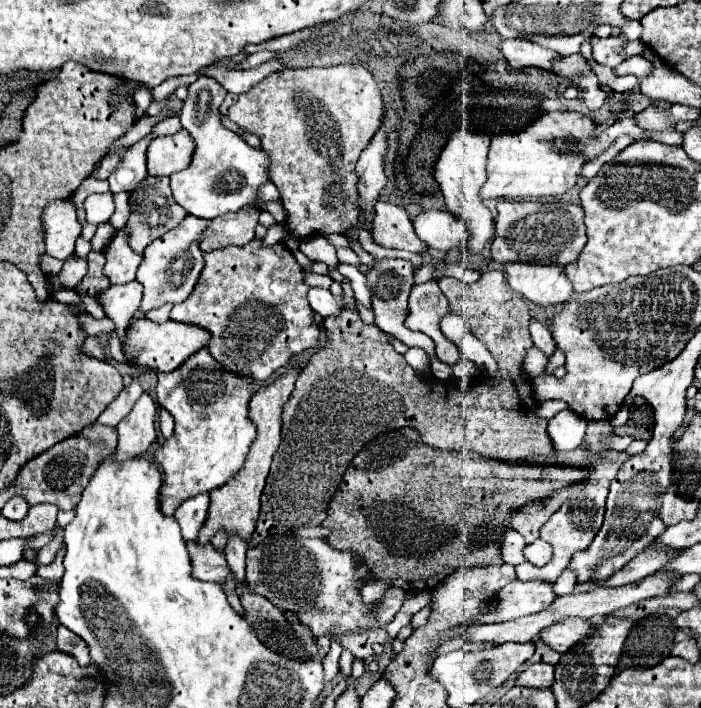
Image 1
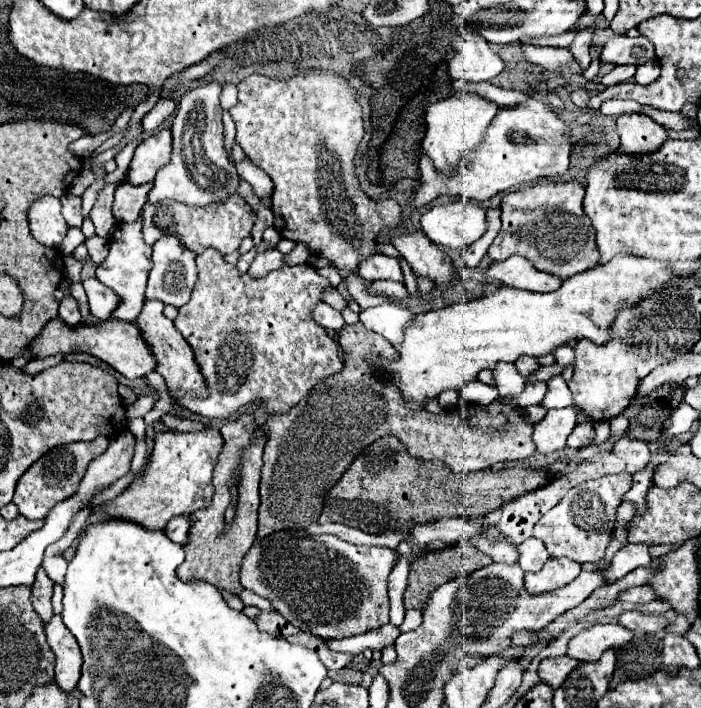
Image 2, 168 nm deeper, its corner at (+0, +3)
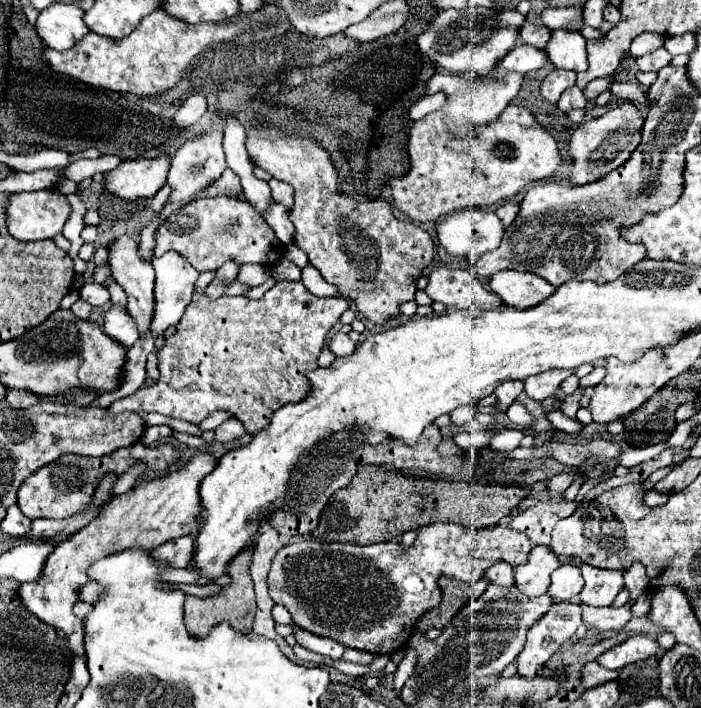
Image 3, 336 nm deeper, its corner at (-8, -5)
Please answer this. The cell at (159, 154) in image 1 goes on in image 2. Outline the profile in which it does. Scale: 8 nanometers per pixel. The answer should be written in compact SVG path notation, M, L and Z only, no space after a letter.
M158 130L152 136L146 136L134 150L132 162L126 172L126 182L132 186L152 182L160 166L164 166L170 160L172 152L170 140L172 140L170 130Z

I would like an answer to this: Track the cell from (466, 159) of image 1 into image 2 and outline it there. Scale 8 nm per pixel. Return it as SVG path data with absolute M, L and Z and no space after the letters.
M456 92L444 100L438 100L436 104L430 104L426 110L426 136L424 136L424 150L432 158L436 170L440 172L450 172L456 168L456 164L468 156L476 144L484 138L484 128L488 128L490 120L498 112L498 104L492 100L482 98L480 94L470 94L470 92Z

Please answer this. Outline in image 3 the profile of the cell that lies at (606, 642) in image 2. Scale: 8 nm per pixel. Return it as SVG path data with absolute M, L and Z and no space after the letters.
M636 634L636 636L630 636L626 642L602 652L596 658L596 662L608 670L622 670L624 666L644 660L652 654L662 654L658 642L646 634Z

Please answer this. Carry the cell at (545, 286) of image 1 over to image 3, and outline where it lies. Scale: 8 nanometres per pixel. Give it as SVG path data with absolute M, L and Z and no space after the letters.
M504 270L492 276L490 288L494 294L502 298L502 302L512 304L520 310L540 304L540 300L546 300L548 296L552 296L552 292L556 292L556 288L550 282L536 276L534 272L512 270Z

